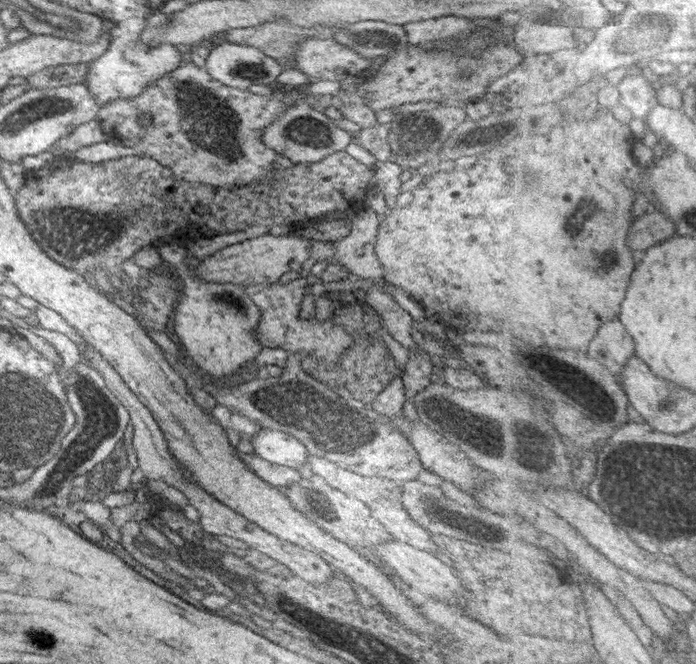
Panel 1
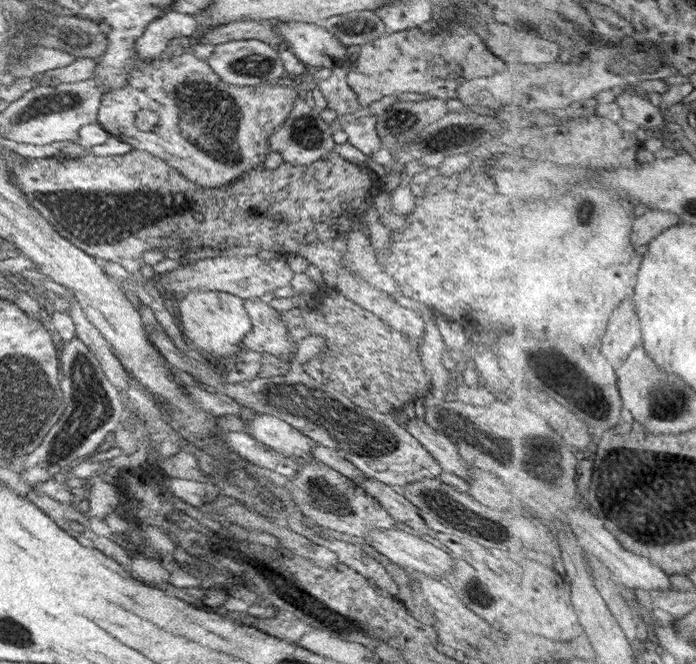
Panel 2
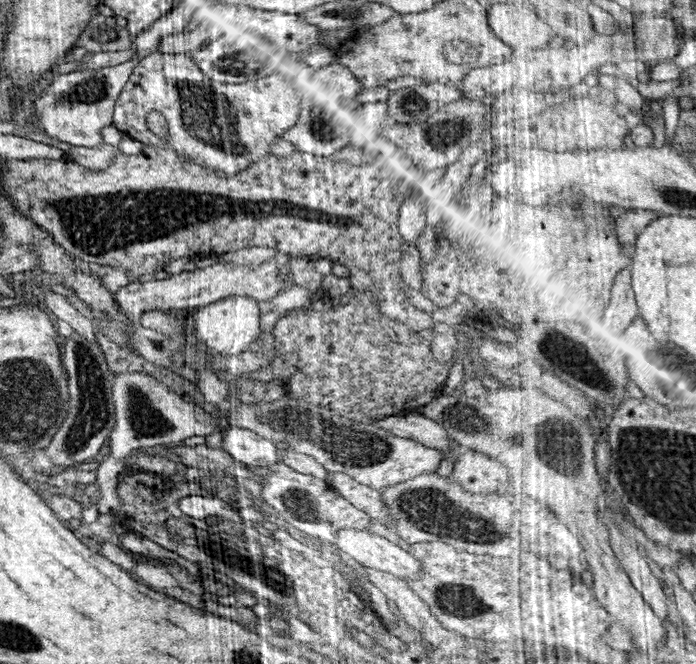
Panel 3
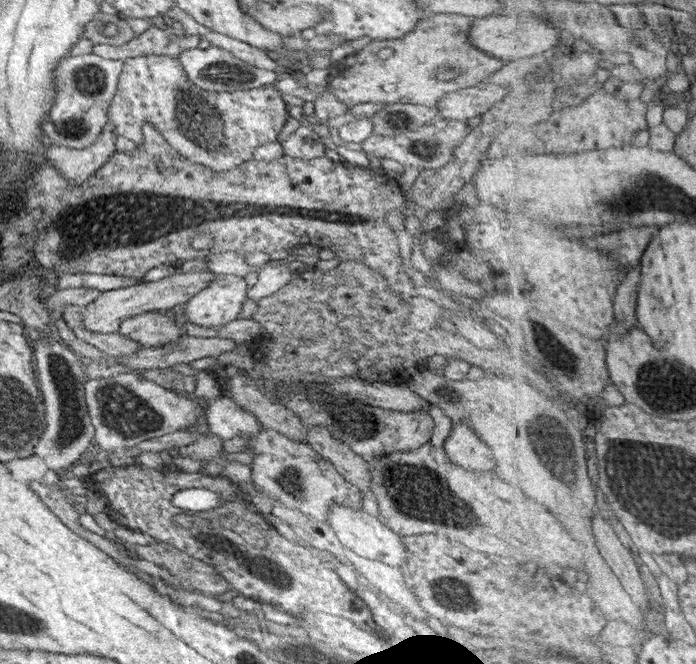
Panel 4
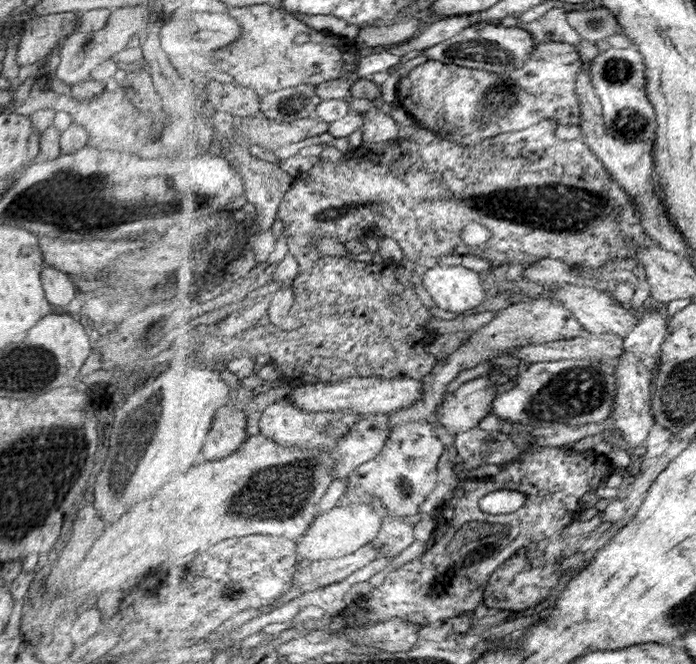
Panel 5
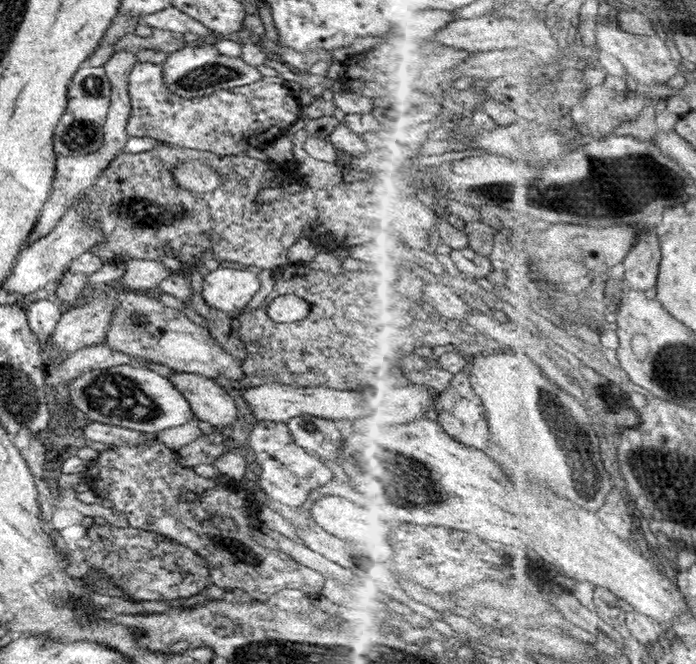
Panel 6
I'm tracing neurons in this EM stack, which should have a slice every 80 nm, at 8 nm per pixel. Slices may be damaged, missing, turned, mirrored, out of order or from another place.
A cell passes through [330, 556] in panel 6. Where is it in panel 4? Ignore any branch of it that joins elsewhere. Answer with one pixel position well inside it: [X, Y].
[389, 582]

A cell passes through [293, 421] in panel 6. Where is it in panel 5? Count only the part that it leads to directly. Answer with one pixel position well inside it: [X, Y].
[368, 436]

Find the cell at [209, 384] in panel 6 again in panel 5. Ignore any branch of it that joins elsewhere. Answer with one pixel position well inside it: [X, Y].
[465, 409]

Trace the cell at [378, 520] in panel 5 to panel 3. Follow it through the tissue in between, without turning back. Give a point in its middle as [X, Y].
[374, 552]

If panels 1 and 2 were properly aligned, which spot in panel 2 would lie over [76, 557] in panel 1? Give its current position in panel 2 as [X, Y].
[55, 553]

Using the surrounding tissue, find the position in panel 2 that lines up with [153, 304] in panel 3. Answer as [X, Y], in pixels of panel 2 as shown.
[144, 295]

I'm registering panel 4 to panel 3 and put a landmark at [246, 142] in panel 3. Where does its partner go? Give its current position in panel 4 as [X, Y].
[234, 148]

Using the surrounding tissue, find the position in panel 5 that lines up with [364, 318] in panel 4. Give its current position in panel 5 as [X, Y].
[324, 320]

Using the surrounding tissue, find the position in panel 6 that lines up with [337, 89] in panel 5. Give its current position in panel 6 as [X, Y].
[355, 106]

